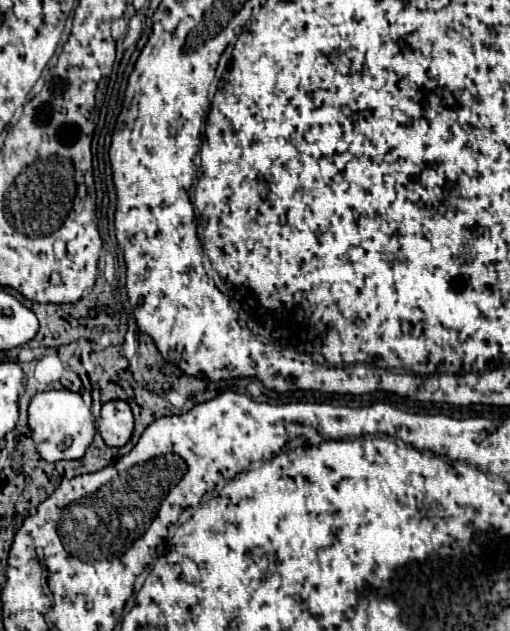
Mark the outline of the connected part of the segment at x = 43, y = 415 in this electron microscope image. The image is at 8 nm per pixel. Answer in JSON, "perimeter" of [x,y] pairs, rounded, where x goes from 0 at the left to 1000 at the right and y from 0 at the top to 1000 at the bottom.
{"perimeter":[[[127,616],[73,623],[57,639],[57,680],[76,721],[88,731],[159,727],[171,708],[182,702],[182,689],[186,689],[186,674],[182,674],[186,664],[175,651],[178,648],[163,639],[155,623]]]}

